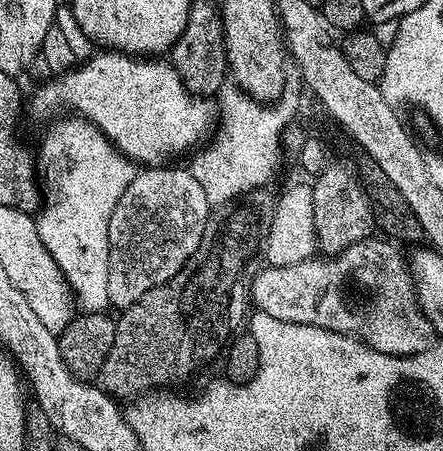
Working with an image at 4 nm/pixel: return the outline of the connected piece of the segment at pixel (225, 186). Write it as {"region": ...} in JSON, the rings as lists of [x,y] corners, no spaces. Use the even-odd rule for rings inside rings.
{"region":[[[233,81],[221,85],[215,96],[221,115],[219,139],[203,153],[196,154],[189,169],[200,182],[206,201],[212,208],[219,209],[251,190],[267,185],[283,161],[283,130],[290,126],[289,116],[293,111],[285,103],[264,105],[251,99]]]}

